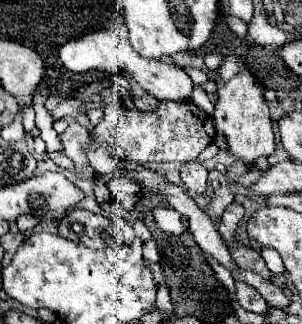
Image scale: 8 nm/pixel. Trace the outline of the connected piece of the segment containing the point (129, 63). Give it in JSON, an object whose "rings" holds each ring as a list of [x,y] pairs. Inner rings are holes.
{"rings":[[[95,29],[95,31],[89,31],[85,35],[77,37],[77,39],[71,39],[67,45],[63,45],[59,49],[59,57],[61,57],[61,63],[73,73],[97,69],[97,71],[107,71],[111,75],[127,75],[129,79],[139,83],[155,99],[187,101],[191,97],[193,81],[189,79],[185,69],[163,63],[163,61],[141,57],[139,53],[135,53],[129,39],[119,37],[117,31],[113,31],[113,29]]]}

